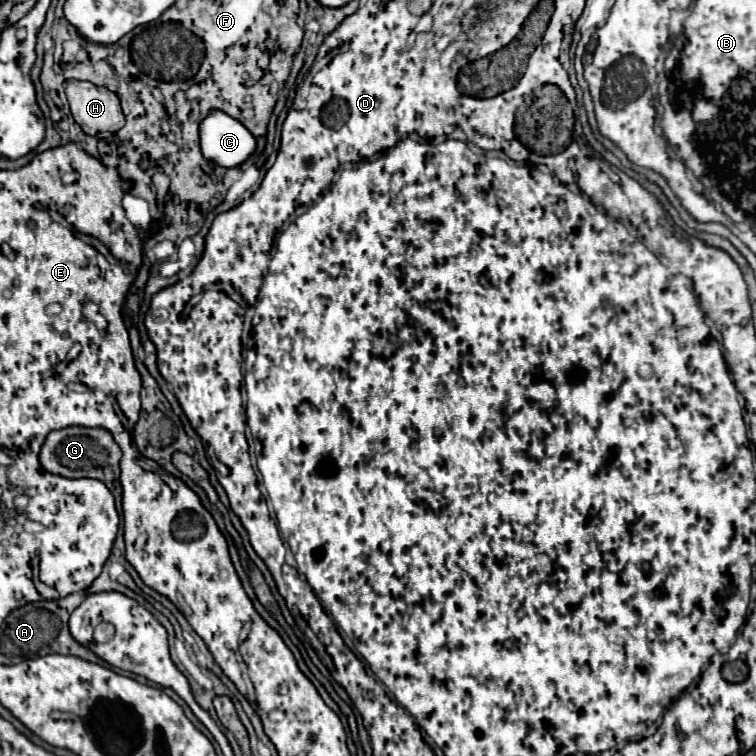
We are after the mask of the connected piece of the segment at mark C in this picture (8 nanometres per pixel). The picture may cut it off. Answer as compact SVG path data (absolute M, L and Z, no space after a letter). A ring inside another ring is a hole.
M212 111L200 123L200 141L204 157L222 167L240 165L256 147L252 133L240 121L220 111Z

